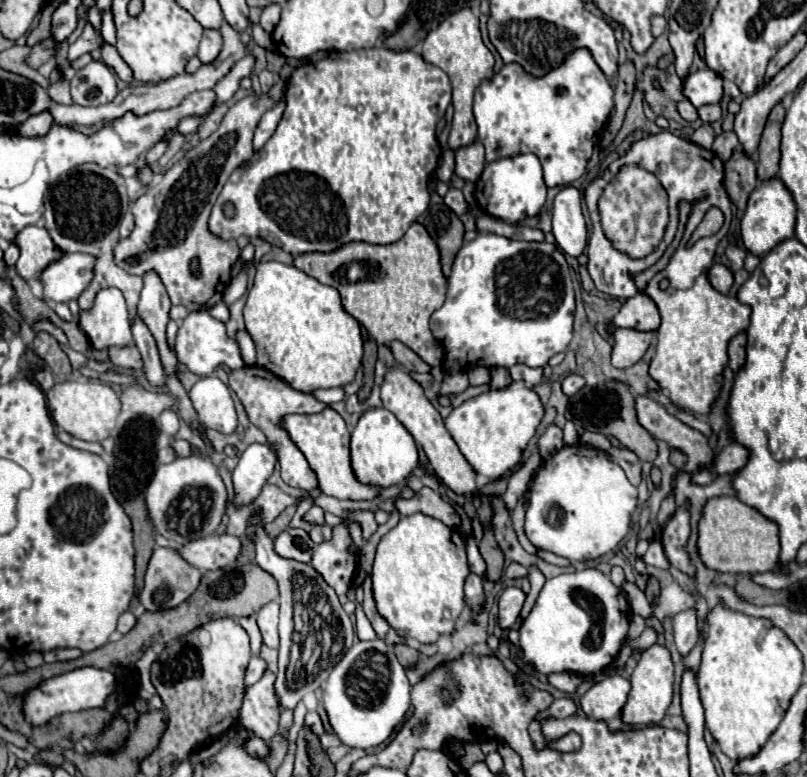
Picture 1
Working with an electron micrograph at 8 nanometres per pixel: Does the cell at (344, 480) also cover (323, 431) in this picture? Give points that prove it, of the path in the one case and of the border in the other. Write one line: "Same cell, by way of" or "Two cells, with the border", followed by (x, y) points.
Same cell, by way of (337, 453)

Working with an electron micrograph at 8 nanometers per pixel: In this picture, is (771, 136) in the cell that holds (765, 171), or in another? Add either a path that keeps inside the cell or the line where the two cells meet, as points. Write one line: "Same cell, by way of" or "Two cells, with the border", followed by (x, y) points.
Same cell, by way of (766, 154)

